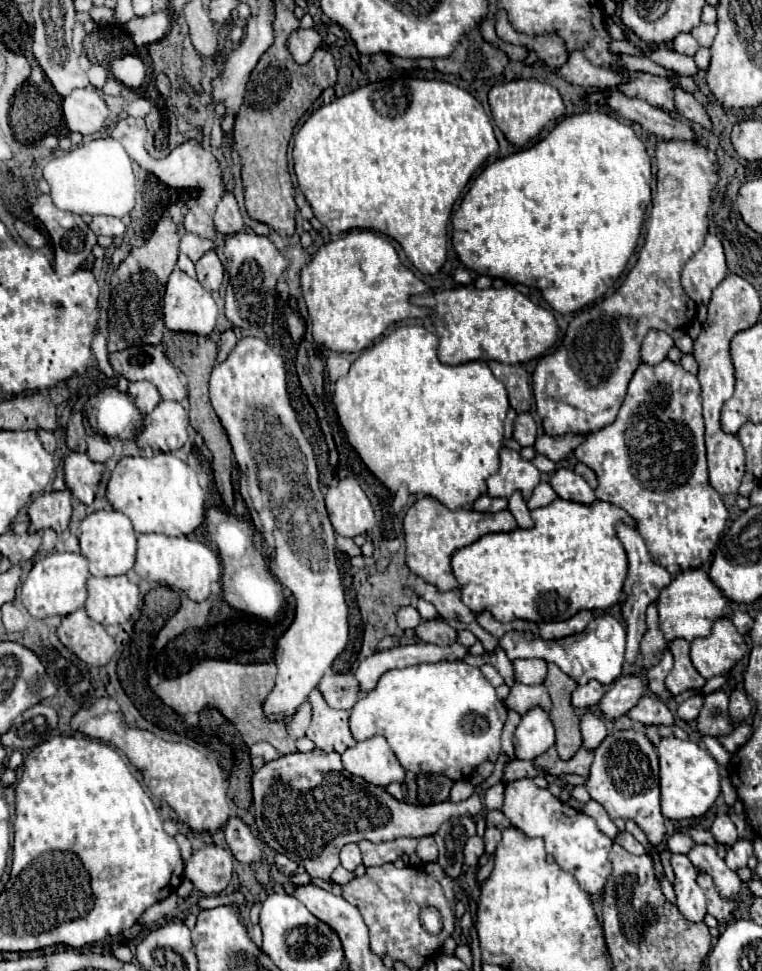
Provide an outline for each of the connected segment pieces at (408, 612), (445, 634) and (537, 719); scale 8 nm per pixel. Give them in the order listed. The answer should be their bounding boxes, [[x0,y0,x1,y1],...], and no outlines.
[[397,607,421,631],[415,621,457,645],[513,707,555,759]]

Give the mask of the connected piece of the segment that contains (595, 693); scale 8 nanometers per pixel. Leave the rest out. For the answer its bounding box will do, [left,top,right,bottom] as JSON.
[571,681,605,709]

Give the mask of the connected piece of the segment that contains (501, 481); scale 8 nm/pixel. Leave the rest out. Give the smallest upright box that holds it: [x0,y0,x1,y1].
[487,447,539,499]

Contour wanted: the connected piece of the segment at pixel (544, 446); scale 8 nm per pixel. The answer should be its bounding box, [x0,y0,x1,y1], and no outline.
[535,433,589,461]

